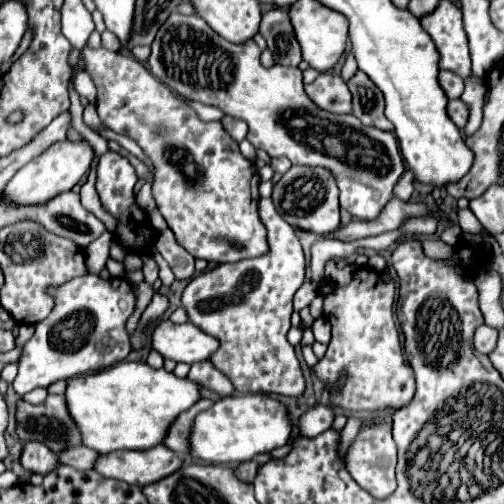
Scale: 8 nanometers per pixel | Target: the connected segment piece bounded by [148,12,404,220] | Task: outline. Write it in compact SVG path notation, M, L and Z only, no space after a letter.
M172 12L152 42L150 72L182 98L218 106L224 114L248 122L248 140L270 158L286 156L292 164L324 166L334 172L340 188L340 208L360 220L374 220L392 198L392 188L404 172L404 160L392 132L364 126L352 114L332 114L318 108L304 92L302 70L290 66L264 68L254 40L232 44L212 32L198 16Z

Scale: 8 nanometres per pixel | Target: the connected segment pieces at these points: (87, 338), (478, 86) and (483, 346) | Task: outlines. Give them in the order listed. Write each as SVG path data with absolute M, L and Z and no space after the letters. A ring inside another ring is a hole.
M96 274L78 276L58 288L52 288L52 296L60 302L66 302L68 306L58 304L46 320L34 324L32 338L22 346L22 356L18 364L18 376L12 382L12 388L16 394L26 394L34 388L48 388L56 380L68 380L78 374L90 374L100 368L108 368L120 360L124 360L130 354L130 338L126 334L126 320L134 312L134 292L128 280L124 278L110 278L102 280ZM62 314L64 322L58 320ZM52 330L60 330L60 334L66 330L72 334L72 350L64 346L62 338L54 338ZM108 340L108 350L100 350L98 342Z
M474 76L466 78L464 82L466 82L466 90L462 94L462 100L470 106L470 118L464 128L464 134L472 136L482 124L482 96L486 94L486 88L484 88L482 80L474 78Z
M480 326L474 334L474 346L480 354L490 354L492 348L496 346L496 340L498 340L498 330L490 328L490 326Z

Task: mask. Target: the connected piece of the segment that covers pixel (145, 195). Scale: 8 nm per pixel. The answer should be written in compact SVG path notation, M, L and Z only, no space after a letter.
M150 180L140 188L140 192L136 194L136 200L138 200L138 206L144 208L144 210L154 210L156 204L154 204L154 198L152 198L152 190L150 190Z

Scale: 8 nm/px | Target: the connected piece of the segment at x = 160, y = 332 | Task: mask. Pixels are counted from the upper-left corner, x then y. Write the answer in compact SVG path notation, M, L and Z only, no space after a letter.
M160 320L150 330L150 346L174 362L202 362L220 346L212 336L206 336L194 324L174 324L170 320Z

